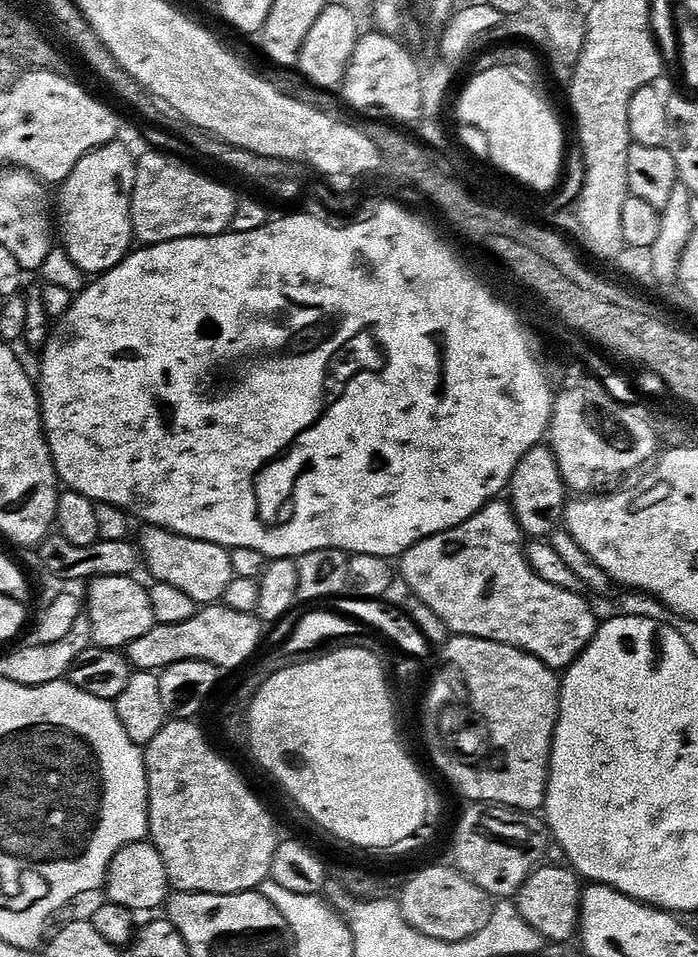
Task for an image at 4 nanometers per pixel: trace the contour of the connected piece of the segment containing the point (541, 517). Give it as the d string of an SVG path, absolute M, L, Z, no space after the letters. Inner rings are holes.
M551 447L531 448L518 462L512 475L512 481L506 489L510 501L510 511L516 517L518 526L525 537L548 538L561 523L566 507L566 489L564 480L558 470L558 462L554 458Z

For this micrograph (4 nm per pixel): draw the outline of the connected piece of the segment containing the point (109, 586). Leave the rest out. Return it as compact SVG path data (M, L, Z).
M131 576L118 578L98 578L87 585L86 615L92 627L92 643L98 648L127 649L134 638L142 638L157 624L153 607L148 597L149 589L139 584L139 579Z

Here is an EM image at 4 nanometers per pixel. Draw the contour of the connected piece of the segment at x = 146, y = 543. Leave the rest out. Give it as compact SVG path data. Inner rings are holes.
M148 526L143 530L145 532L138 539L140 558L155 583L166 583L182 590L197 606L211 606L223 601L226 586L230 586L233 577L229 549L214 542L202 542L167 532L165 528Z

